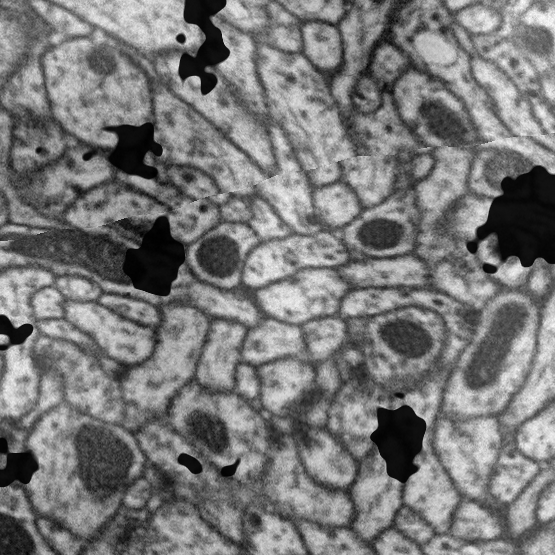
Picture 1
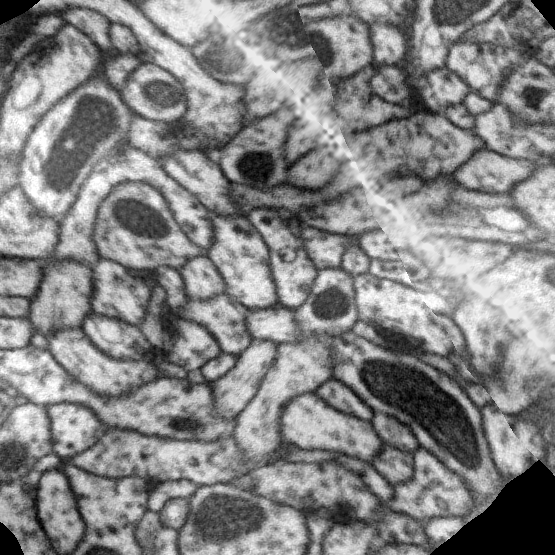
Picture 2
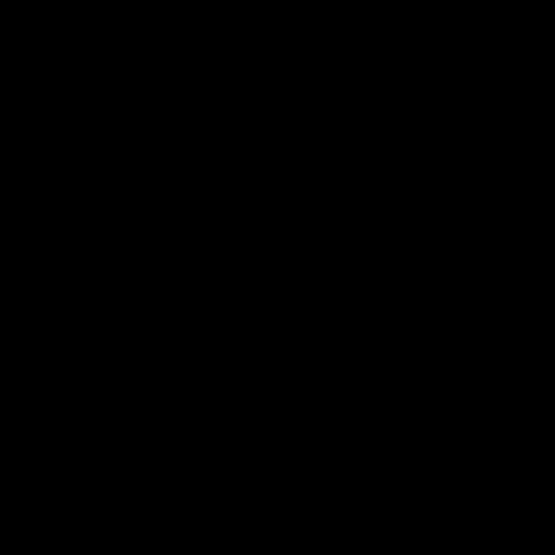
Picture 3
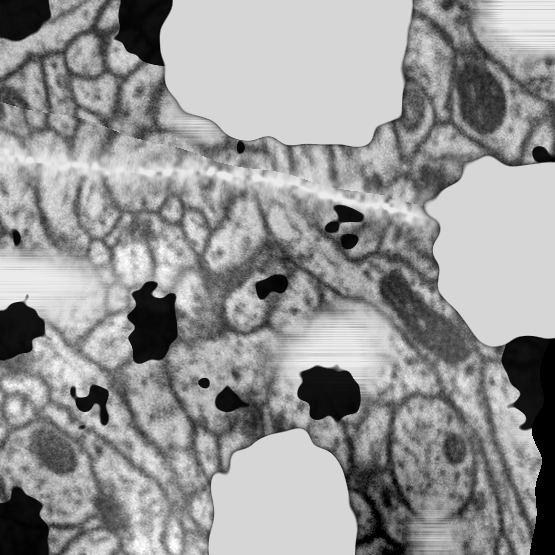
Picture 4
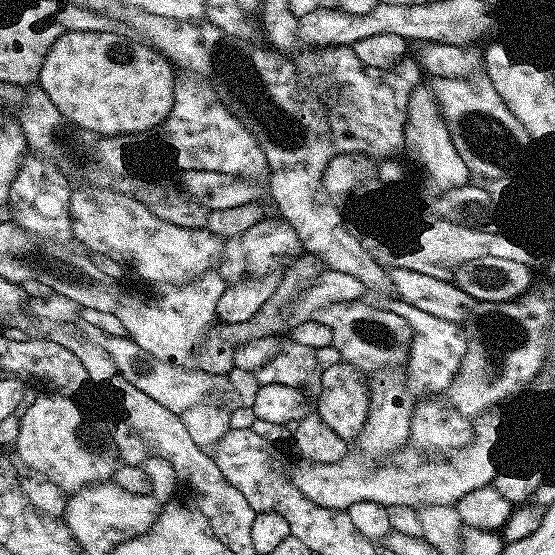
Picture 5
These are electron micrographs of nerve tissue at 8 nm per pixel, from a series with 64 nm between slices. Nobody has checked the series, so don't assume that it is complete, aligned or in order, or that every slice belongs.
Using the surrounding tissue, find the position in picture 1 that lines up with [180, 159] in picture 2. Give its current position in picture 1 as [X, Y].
[433, 275]

